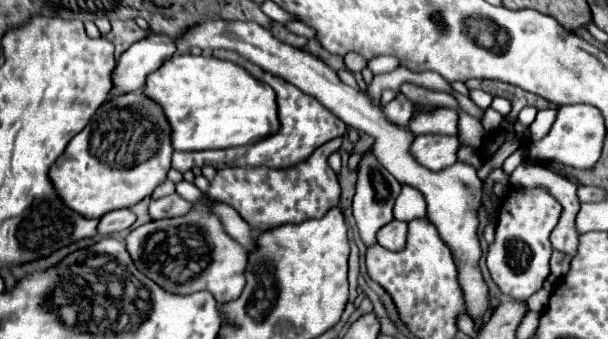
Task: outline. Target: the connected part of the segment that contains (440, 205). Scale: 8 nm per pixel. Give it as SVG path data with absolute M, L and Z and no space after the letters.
M216 20L216 24L200 24L200 28L192 28L192 32L186 32L186 36L178 38L176 44L178 44L180 54L186 54L192 46L198 46L202 50L204 48L234 50L240 56L262 66L264 70L278 74L284 80L296 84L302 92L308 92L310 96L314 96L322 106L326 106L332 114L344 120L344 124L370 134L376 140L374 154L380 160L380 164L384 164L384 168L388 168L388 172L392 172L392 176L400 184L408 184L422 192L426 200L428 220L436 226L440 238L452 250L452 256L458 268L458 282L462 288L466 314L472 320L478 320L484 316L484 312L488 310L488 286L478 266L480 256L482 256L480 238L478 238L478 210L482 208L482 184L480 184L480 178L476 176L476 170L470 164L456 162L450 168L440 170L440 172L432 172L424 168L410 154L414 134L402 126L392 124L382 112L382 106L374 104L368 92L346 86L344 82L340 82L336 70L332 70L328 64L308 54L306 50L294 48L290 44L276 40L272 34L268 34L258 24L220 24L220 20Z

